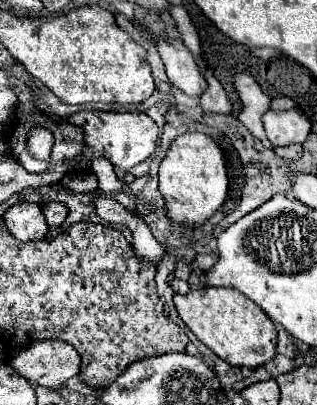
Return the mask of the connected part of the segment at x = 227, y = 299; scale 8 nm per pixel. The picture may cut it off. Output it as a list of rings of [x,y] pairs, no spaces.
[[[200,288],[190,294],[174,294],[174,304],[182,322],[192,330],[192,334],[208,346],[218,358],[232,366],[258,368],[274,358],[276,350],[276,330],[270,318],[232,288]]]

